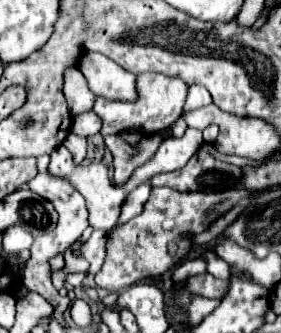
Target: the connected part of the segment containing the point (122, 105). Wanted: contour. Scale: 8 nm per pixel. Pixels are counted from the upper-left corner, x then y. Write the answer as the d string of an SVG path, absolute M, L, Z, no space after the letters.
M138 74L136 92L138 92L138 98L134 102L120 102L120 100L108 100L108 98L96 96L94 112L104 122L102 136L120 134L126 130L134 130L134 132L152 136L152 134L158 134L158 132L170 128L182 114L188 86L180 78L166 78L162 74Z

